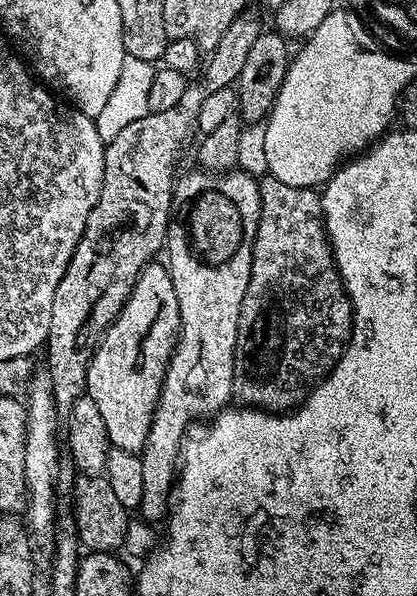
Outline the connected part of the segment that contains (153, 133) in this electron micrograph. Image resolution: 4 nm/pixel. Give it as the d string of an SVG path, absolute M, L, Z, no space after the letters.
M241 16L231 24L213 48L209 75L198 82L190 81L173 108L131 120L131 124L106 145L99 200L87 218L87 228L55 290L55 304L51 306L47 373L53 382L58 415L72 414L77 401L86 397L85 381L97 346L110 324L121 315L145 267L166 245L171 211L175 206L173 187L178 173L177 161L185 141L195 134L199 108L203 108L203 100L207 100L211 92L219 92L219 88L236 83L255 40L263 33L260 20L247 17Z

